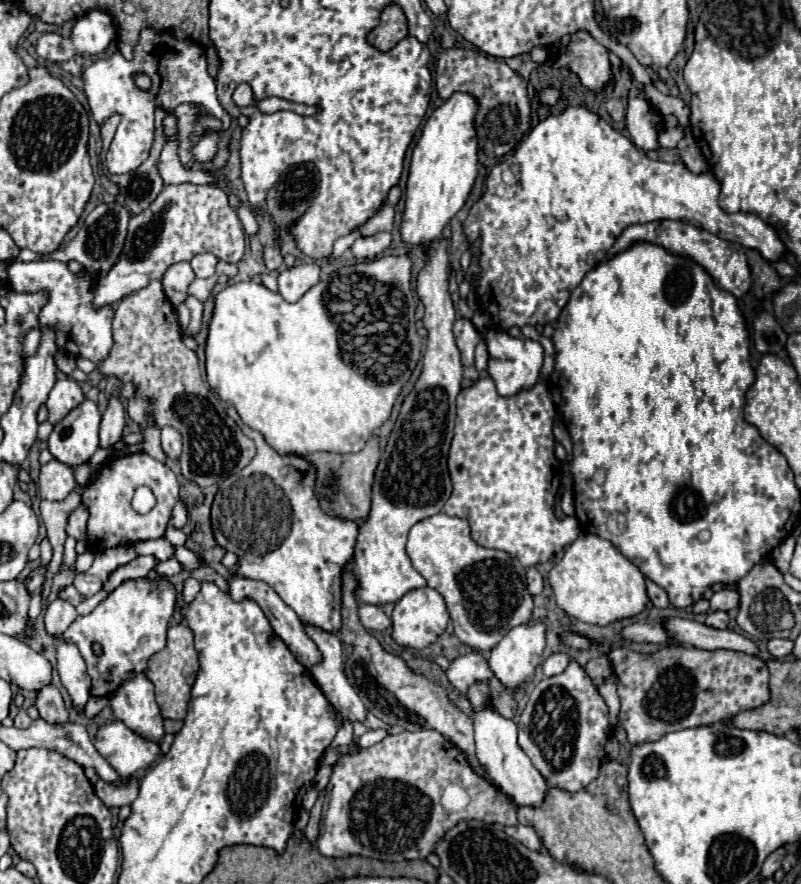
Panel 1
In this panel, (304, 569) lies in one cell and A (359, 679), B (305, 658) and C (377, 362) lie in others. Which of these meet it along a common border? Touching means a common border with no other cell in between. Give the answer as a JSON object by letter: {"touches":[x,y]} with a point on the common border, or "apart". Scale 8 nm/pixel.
{"A":{"touches":[341,601]},"B":{"touches":[275,594]},"C":{"touches":[262,434]}}

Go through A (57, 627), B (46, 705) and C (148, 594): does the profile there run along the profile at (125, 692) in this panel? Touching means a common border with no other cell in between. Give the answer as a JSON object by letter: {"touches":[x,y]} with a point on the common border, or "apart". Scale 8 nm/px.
{"A":"apart","B":"apart","C":{"touches":[124,680]}}

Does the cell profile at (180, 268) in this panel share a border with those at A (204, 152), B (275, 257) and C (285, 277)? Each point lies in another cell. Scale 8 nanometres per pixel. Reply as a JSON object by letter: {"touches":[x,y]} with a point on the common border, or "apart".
{"A":"apart","B":"apart","C":"apart"}

